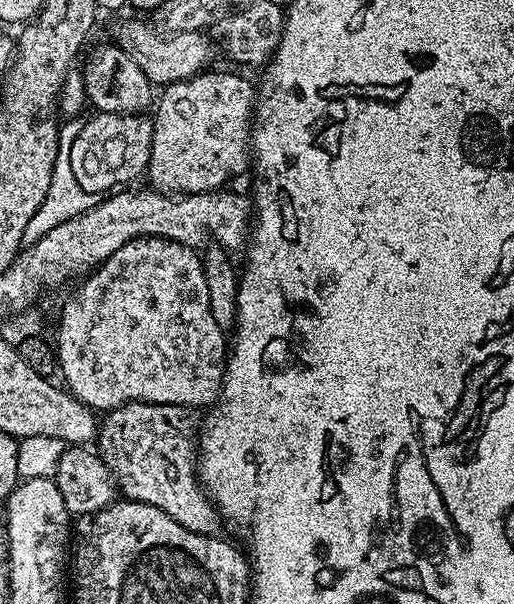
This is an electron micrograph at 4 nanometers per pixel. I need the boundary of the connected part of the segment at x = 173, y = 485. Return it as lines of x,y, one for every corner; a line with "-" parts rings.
129,402
120,408
109,411
101,419
96,439
97,453
102,456
102,463
110,469
117,489
122,490
131,502
143,502
152,508
160,508
176,524
184,524
188,532
209,534
211,536
223,529
224,519
218,513
214,501
206,495
198,481
198,440
200,437
199,419
194,419
195,411
189,406
156,404
155,402

